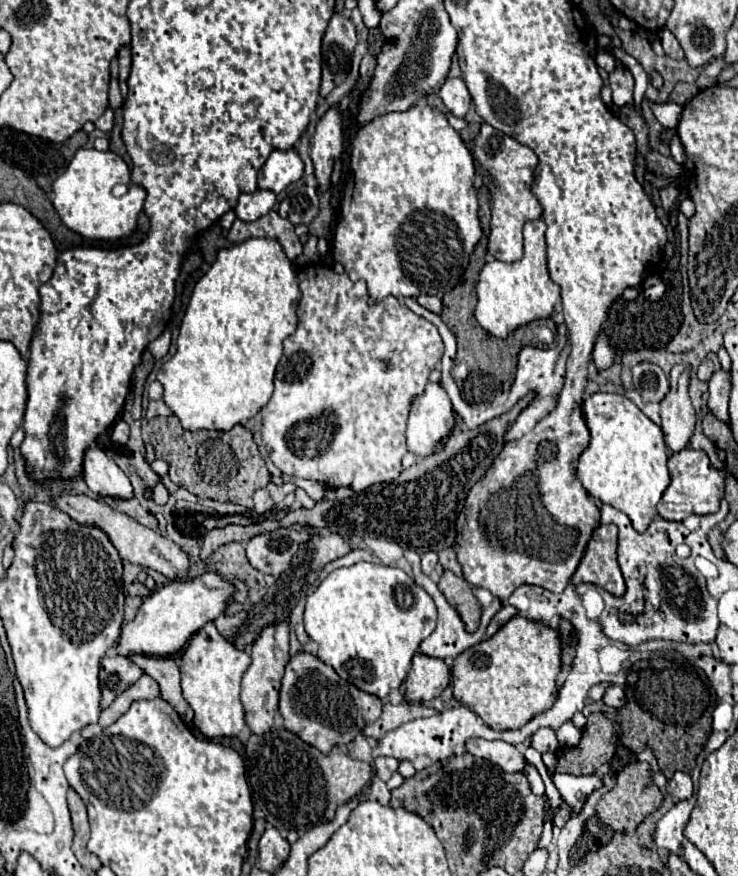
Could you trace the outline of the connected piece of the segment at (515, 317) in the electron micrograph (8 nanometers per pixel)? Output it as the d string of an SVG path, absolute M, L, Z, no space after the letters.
M541 218L529 220L525 224L525 254L517 262L499 262L489 260L479 276L477 284L477 308L475 318L493 336L507 338L515 328L529 324L533 320L549 318L553 306L561 300L561 288L549 278L547 268L547 244L545 244L545 222Z

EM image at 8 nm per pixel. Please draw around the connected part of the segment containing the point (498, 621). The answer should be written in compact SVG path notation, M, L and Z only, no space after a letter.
M503 606L503 608L493 616L491 624L487 626L487 638L491 638L491 636L493 636L503 624L507 624L515 614L517 614L517 610L515 610L513 606Z

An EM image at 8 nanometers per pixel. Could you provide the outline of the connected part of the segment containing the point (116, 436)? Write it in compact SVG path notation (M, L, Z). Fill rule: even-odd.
M119 420L119 422L115 424L111 438L113 438L113 442L119 444L119 446L123 446L123 444L127 442L127 438L129 438L129 426L127 426L125 420Z

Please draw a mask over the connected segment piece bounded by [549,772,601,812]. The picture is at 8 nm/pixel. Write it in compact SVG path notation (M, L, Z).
M549 774L553 784L557 786L557 790L561 792L563 800L569 804L571 810L579 812L585 798L601 786L601 776L593 774L593 776L571 776L571 774Z

